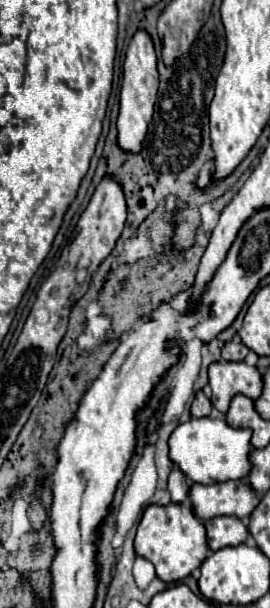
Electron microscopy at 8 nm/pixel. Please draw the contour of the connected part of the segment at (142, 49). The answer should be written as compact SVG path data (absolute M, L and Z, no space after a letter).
M137 31L135 37L129 43L127 55L125 55L125 81L121 83L121 109L117 117L117 145L125 153L141 153L141 145L147 133L147 125L153 115L155 99L157 99L157 85L159 85L159 73L157 73L157 57L153 49L153 41L145 31Z

